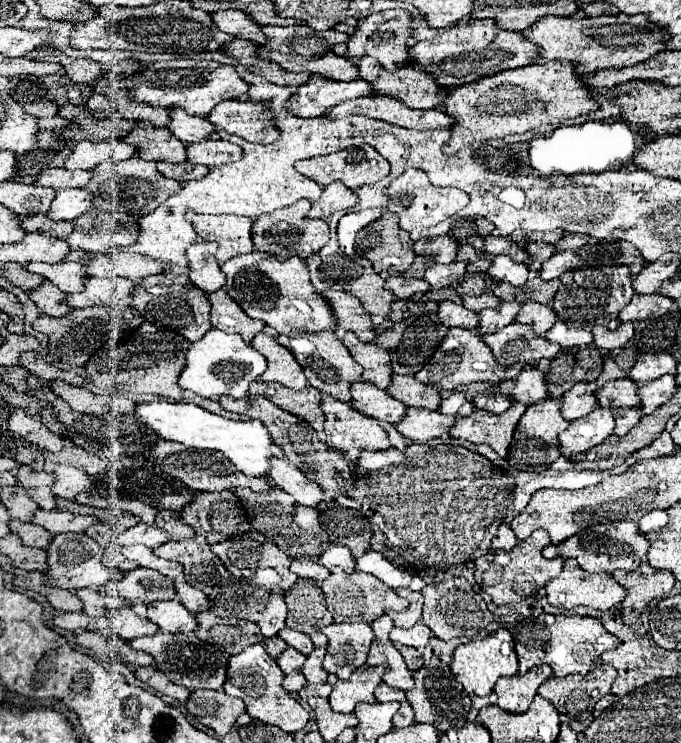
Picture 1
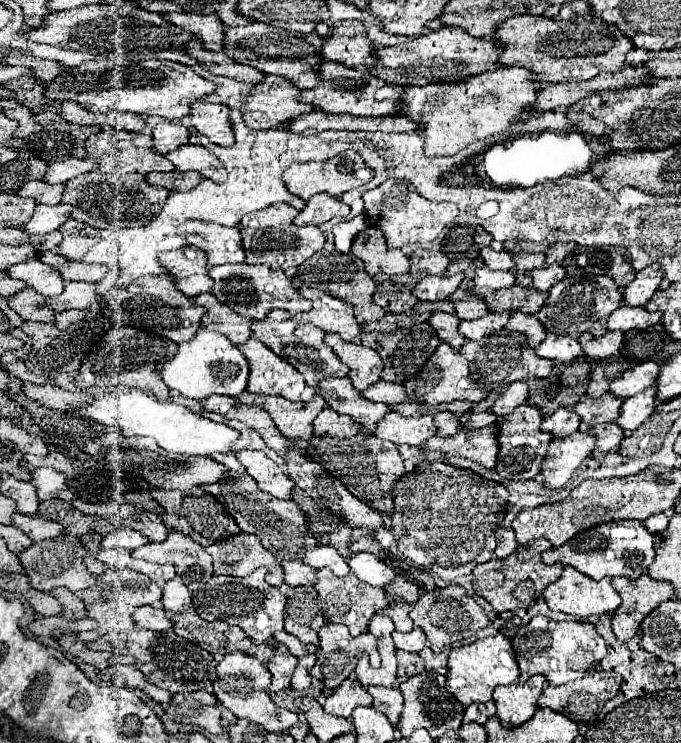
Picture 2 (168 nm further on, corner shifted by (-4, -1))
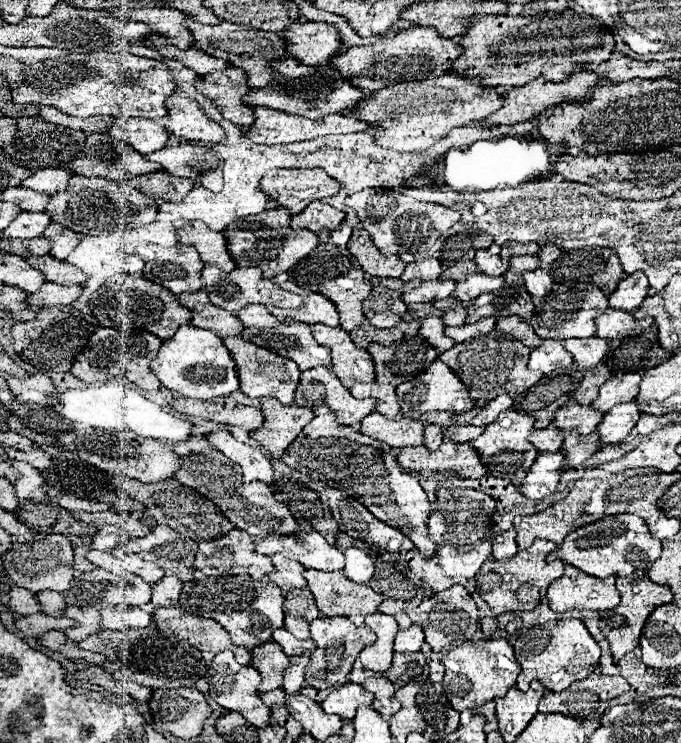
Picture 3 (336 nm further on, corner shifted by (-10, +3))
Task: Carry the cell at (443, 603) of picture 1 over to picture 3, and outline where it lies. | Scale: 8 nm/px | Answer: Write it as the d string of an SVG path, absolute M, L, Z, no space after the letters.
M454 585L446 591L434 593L430 599L422 601L416 609L408 611L408 617L412 619L414 625L422 627L424 641L432 647L432 651L442 651L450 645L470 641L478 631L478 609L474 605L474 599L462 585Z

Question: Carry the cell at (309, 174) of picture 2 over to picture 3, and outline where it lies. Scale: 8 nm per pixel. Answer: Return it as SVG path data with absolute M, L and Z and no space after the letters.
M272 169L260 179L260 189L272 199L274 207L284 207L290 215L296 215L306 209L316 199L328 199L338 193L340 185L334 183L330 175L320 169Z

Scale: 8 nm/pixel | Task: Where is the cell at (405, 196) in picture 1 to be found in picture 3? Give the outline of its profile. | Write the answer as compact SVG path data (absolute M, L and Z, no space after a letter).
M360 191L344 201L350 209L356 211L358 219L362 221L362 229L372 237L374 245L382 255L402 255L414 253L418 249L428 249L436 243L436 239L448 231L458 219L460 213L442 205L414 201L398 191Z

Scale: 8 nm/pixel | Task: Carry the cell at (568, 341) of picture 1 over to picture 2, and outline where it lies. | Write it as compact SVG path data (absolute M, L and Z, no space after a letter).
M548 333L546 339L536 347L536 351L540 357L546 357L546 359L552 359L558 363L562 363L562 361L566 363L566 361L572 361L582 355L582 345L572 335Z

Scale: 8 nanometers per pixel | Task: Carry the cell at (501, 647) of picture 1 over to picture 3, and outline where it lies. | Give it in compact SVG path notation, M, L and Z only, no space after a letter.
M482 639L482 641L468 641L468 645L460 645L450 649L444 657L444 693L450 705L456 711L476 709L490 699L504 697L520 673L520 665L516 663L514 651L506 639Z

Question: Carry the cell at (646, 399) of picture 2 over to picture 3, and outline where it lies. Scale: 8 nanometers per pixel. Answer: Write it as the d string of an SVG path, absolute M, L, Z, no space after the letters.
M636 401L632 403L620 403L616 407L612 407L608 413L604 413L602 421L596 427L598 439L602 445L616 445L620 443L630 429L636 425L636 421L640 419L640 411L636 407Z

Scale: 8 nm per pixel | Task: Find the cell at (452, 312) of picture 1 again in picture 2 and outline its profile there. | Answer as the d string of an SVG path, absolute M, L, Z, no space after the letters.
M436 311L436 313L432 313L432 317L428 321L438 331L438 337L442 341L448 341L454 349L460 349L466 343L466 337L460 335L460 331L458 331L458 327L462 323L462 319L458 315Z

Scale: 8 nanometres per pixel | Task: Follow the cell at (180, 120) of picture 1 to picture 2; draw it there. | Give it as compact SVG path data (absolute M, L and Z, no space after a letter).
M164 121L152 129L152 139L154 139L156 151L170 153L188 143L190 129L186 129L180 123L174 123L174 121Z

